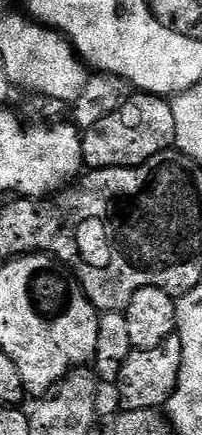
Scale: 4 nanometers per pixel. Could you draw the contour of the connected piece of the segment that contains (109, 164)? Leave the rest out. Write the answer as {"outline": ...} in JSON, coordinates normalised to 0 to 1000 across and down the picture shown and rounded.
{"outline":[[[723,218],[698,228],[708,232],[629,228],[401,308],[406,375],[431,391],[649,389],[718,370],[767,368],[822,324],[832,333],[832,317],[851,306],[847,244],[807,225],[757,218]]]}

